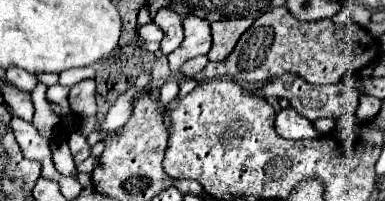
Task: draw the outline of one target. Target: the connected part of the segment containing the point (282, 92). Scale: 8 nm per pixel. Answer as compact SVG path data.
M284 74L280 78L274 78L270 80L262 90L256 90L254 94L258 96L278 96L278 98L286 98L290 102L290 106L302 114L304 118L308 120L316 120L316 118L340 118L348 112L356 112L358 110L358 98L360 94L350 88L348 84L344 82L338 82L338 84L328 84L328 86L316 86L316 84L308 84L304 82L302 78L294 76L294 74Z

